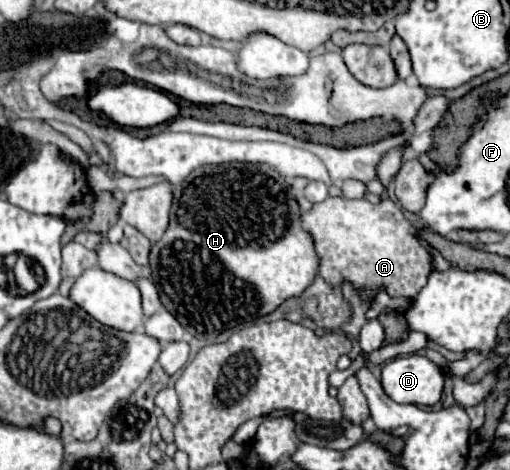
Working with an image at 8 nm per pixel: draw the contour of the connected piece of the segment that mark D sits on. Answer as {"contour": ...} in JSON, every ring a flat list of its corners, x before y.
{"contour":[[406,355,406,357,396,357,388,363,382,365,382,387,388,393,390,399,394,399,396,403,412,403,412,405,422,405,422,407,432,407,442,399,444,393,444,381,446,381,446,373,432,363,430,359,426,359,424,355]]}

